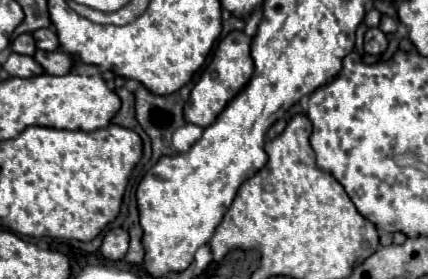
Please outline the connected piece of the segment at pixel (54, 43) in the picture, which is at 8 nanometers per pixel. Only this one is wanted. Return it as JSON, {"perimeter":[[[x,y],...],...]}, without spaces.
{"perimeter":[[[39,28],[33,32],[33,38],[35,38],[35,46],[39,50],[57,50],[59,46],[59,40],[57,40],[57,34],[51,30],[51,28]]]}

